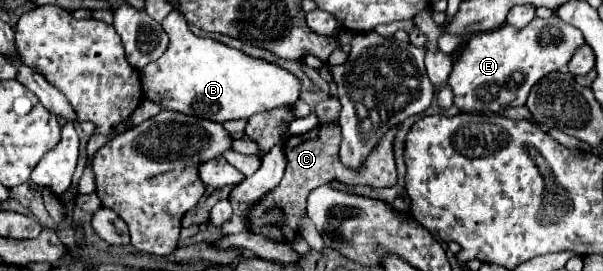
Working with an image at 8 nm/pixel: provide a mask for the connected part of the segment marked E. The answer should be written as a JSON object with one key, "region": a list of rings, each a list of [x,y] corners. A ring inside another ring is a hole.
{"region":[[[552,16],[548,20],[534,18],[528,26],[516,30],[514,26],[500,26],[492,32],[482,32],[470,36],[466,42],[460,58],[454,62],[454,68],[448,76],[448,86],[454,92],[454,106],[460,112],[502,112],[504,108],[516,108],[524,106],[526,98],[530,94],[530,88],[546,74],[560,70],[568,64],[572,54],[578,46],[584,44],[584,38],[578,28],[572,28],[570,24],[562,22],[558,16]]]}

